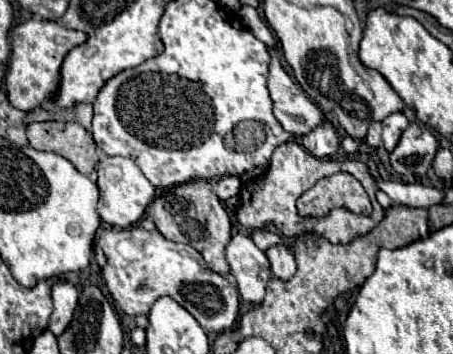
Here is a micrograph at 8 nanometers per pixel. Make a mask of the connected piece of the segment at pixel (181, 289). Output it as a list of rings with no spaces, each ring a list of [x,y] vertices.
[[[133,226],[127,230],[105,230],[97,242],[107,256],[107,266],[103,268],[103,278],[105,278],[107,290],[111,294],[111,300],[115,302],[115,306],[121,308],[125,314],[129,314],[129,316],[149,314],[149,308],[153,306],[153,302],[157,298],[171,296],[201,324],[201,328],[205,332],[223,332],[233,326],[233,322],[239,314],[239,294],[237,294],[235,286],[231,286],[221,274],[205,268],[201,254],[193,246],[171,242],[171,240],[163,238],[163,234],[159,230],[149,232],[141,226]]]

